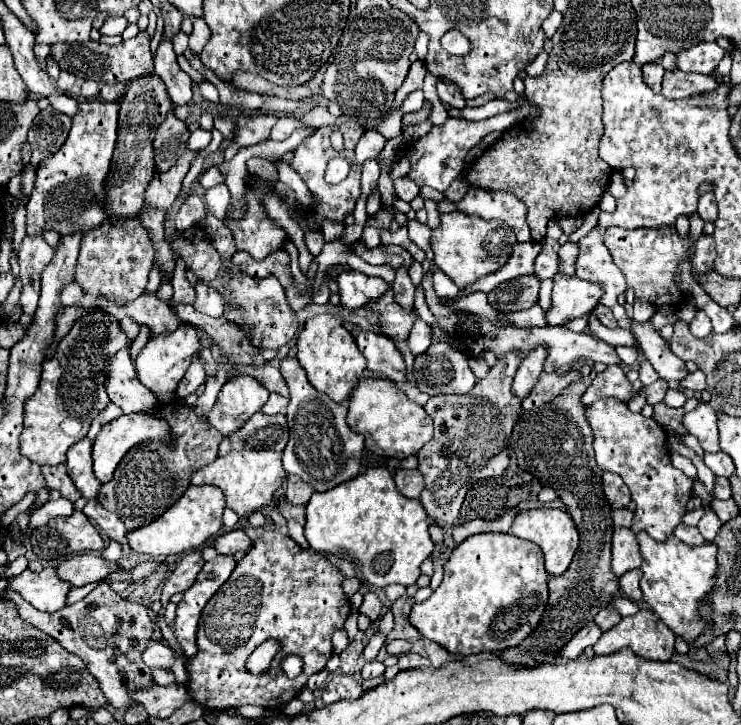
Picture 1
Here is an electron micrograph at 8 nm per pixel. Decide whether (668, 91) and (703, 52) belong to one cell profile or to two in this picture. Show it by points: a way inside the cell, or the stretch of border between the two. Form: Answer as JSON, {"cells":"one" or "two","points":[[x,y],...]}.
{"cells":"two","points":[[676,69],[679,69],[680,71],[687,73],[711,75]]}

